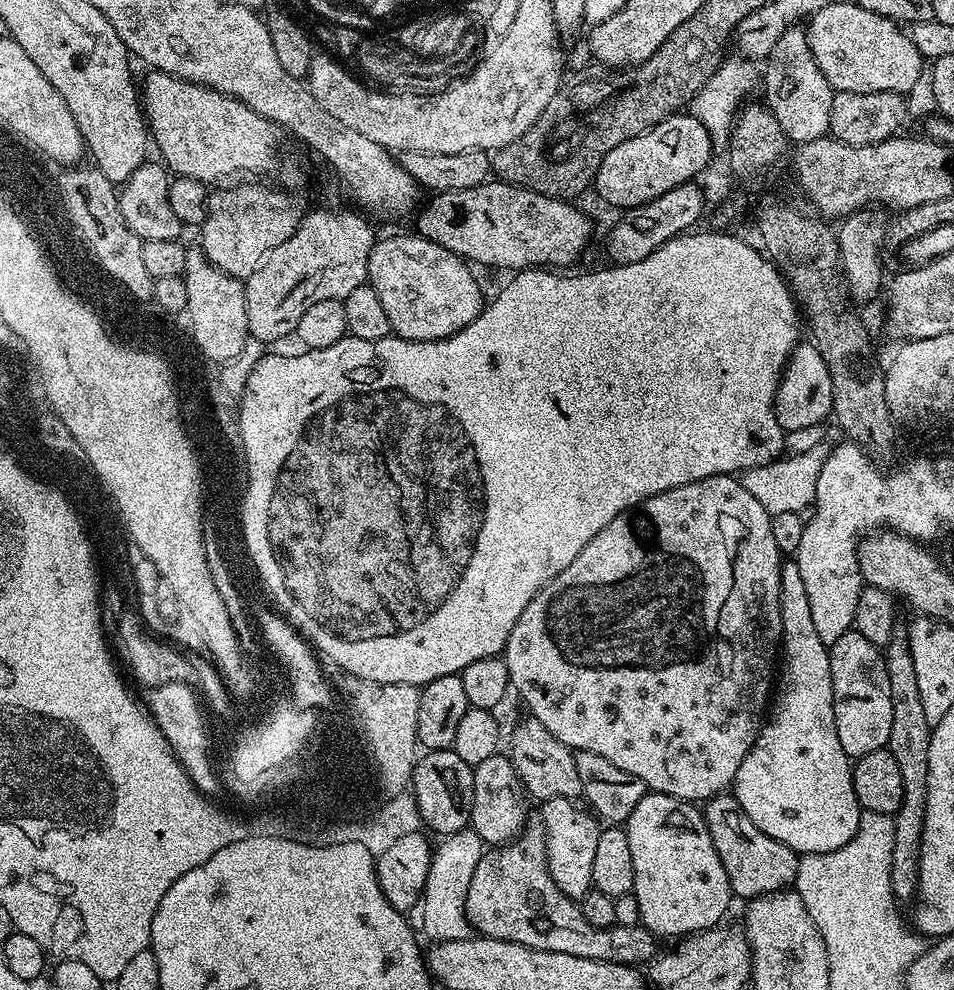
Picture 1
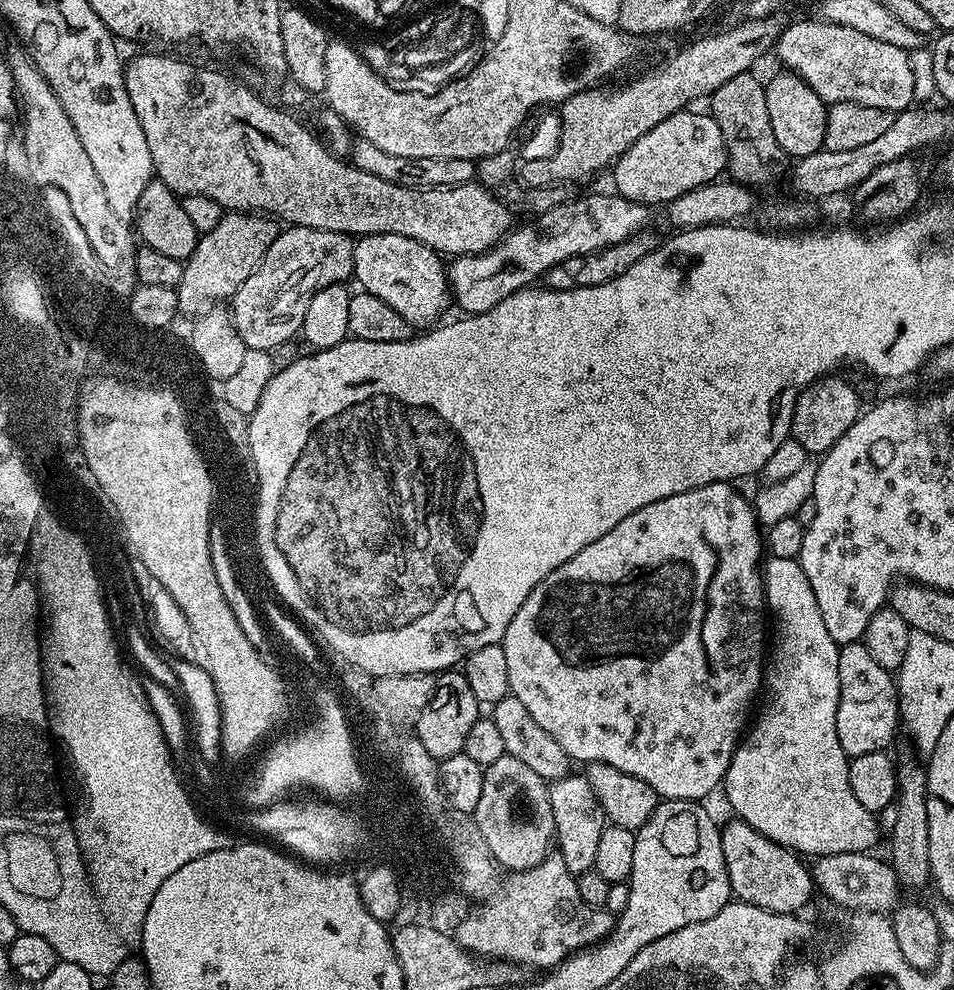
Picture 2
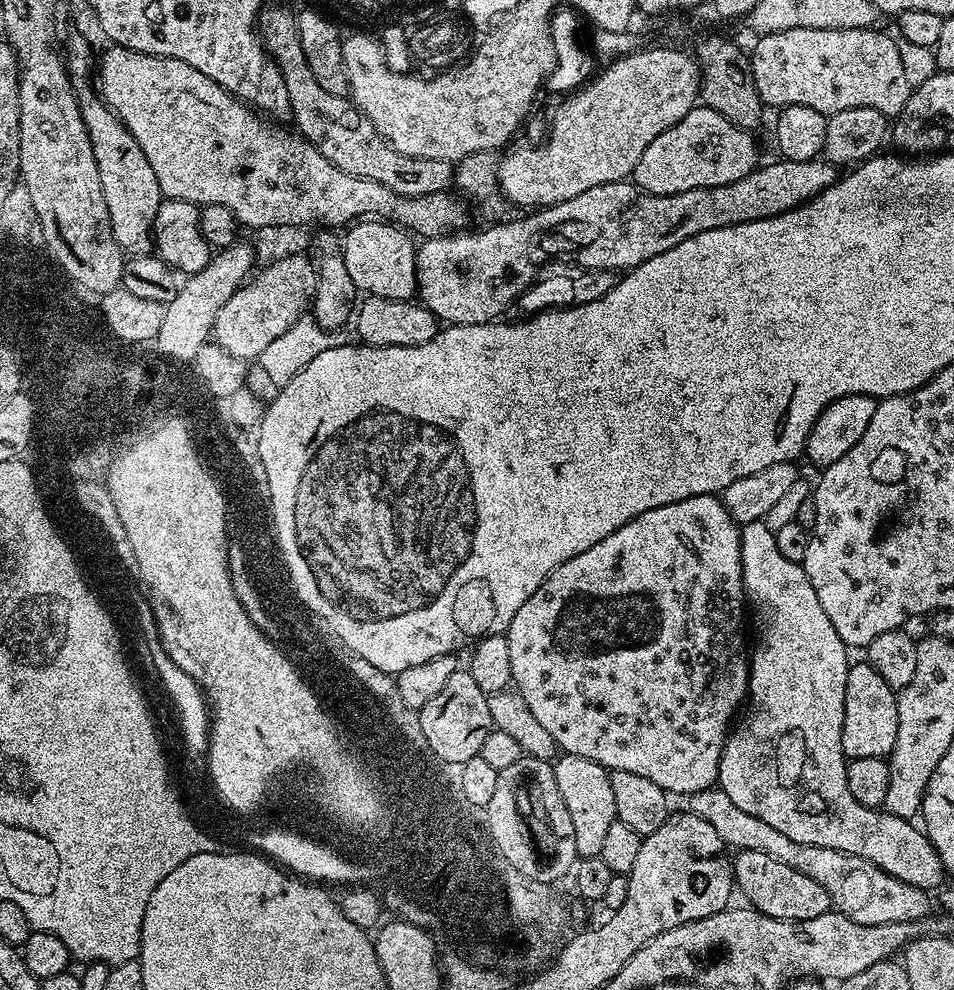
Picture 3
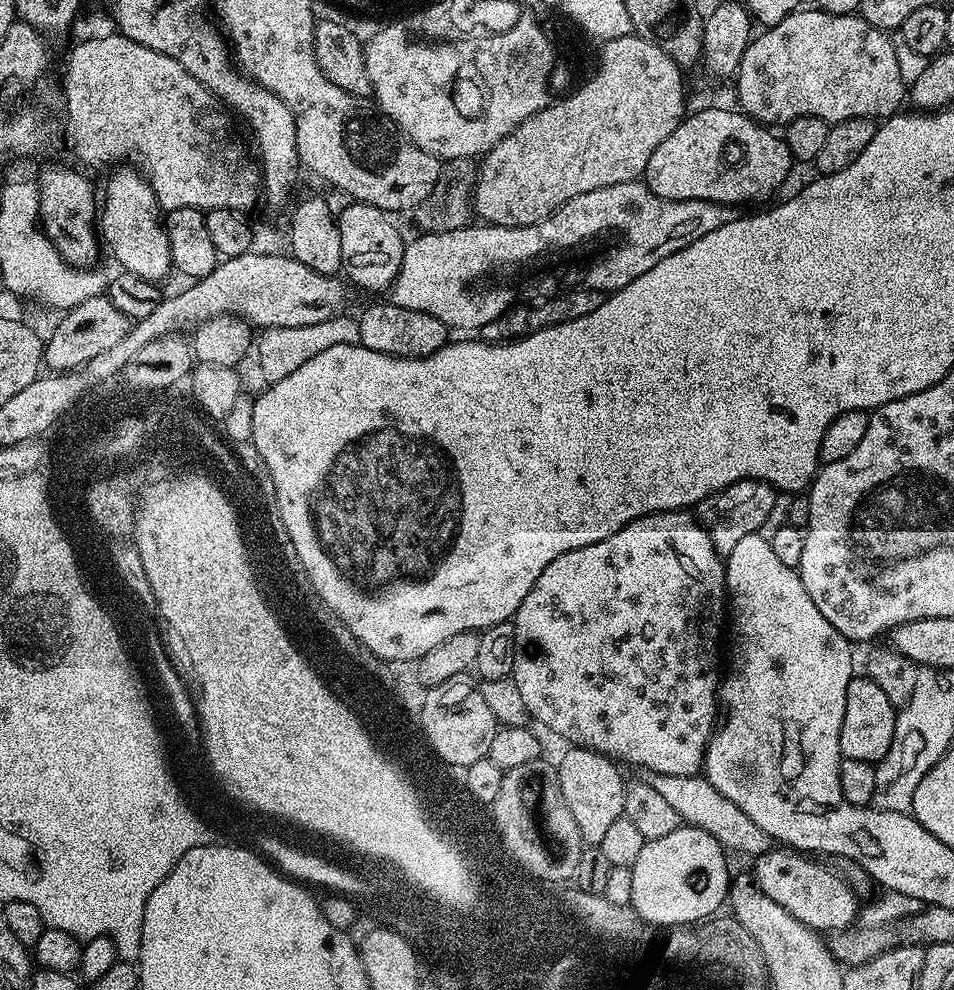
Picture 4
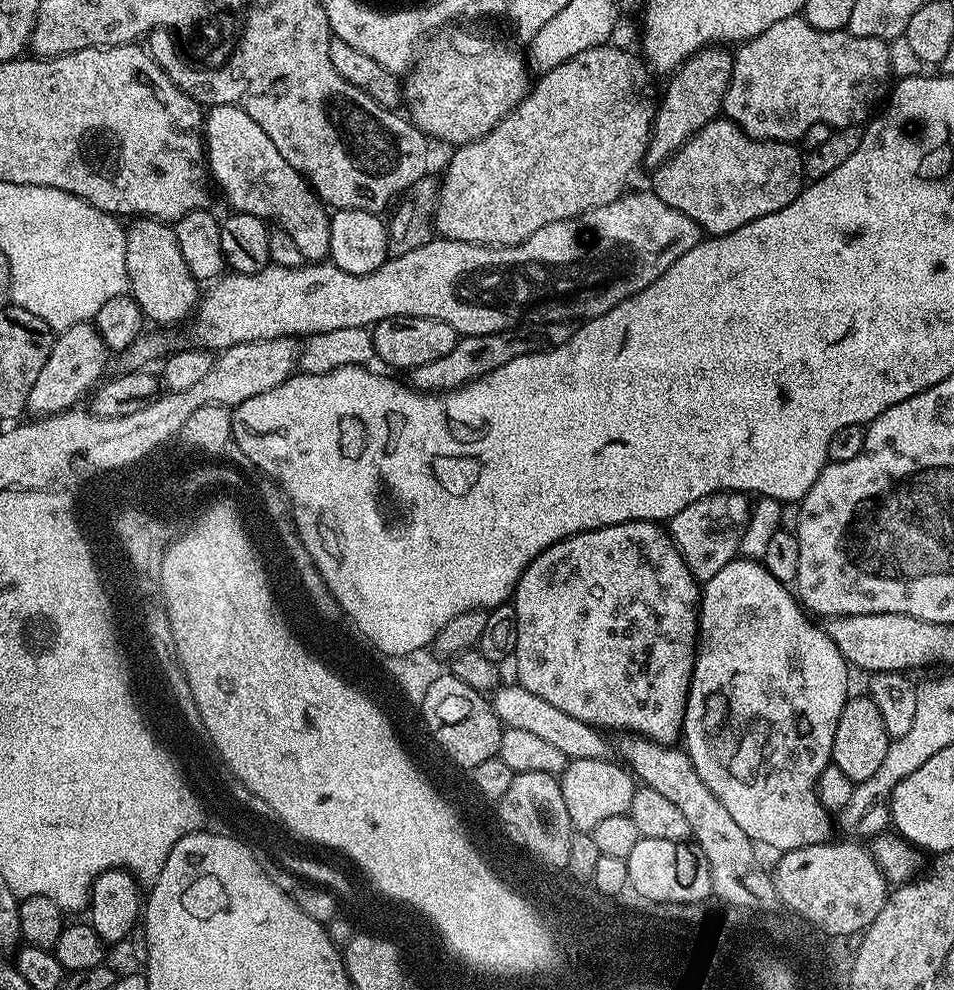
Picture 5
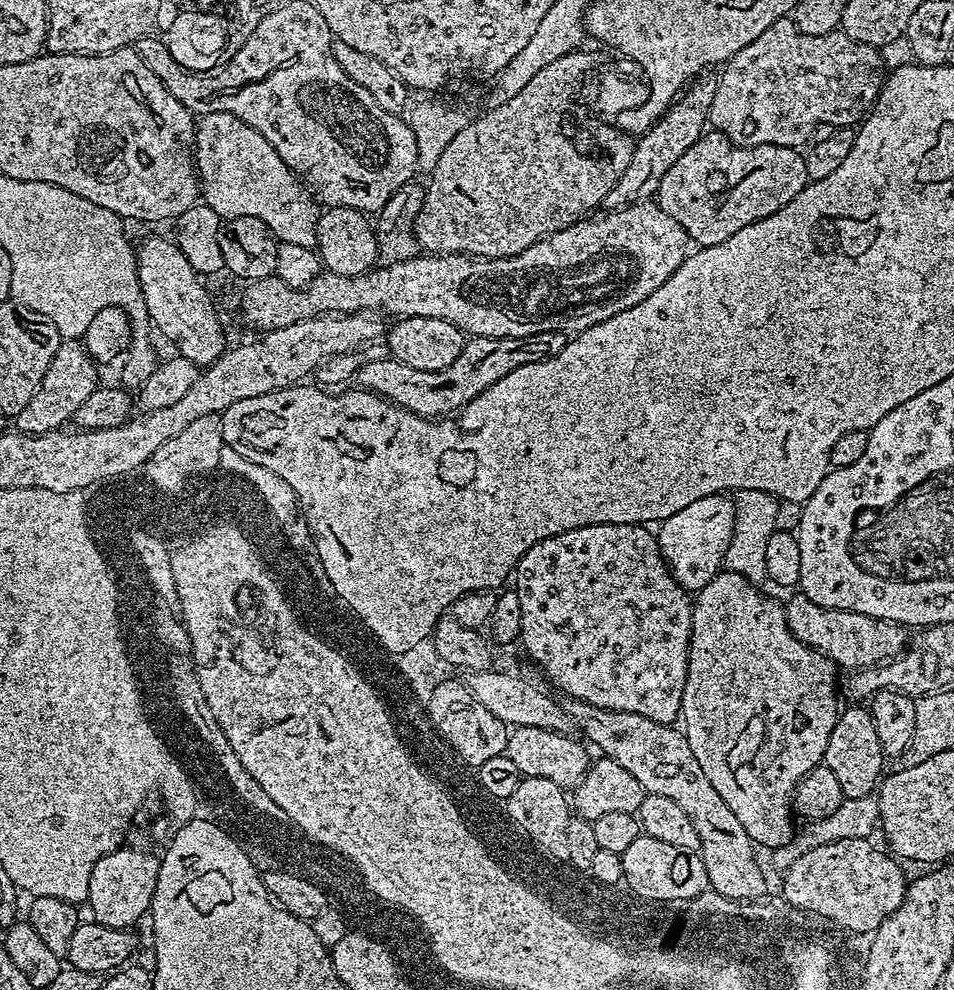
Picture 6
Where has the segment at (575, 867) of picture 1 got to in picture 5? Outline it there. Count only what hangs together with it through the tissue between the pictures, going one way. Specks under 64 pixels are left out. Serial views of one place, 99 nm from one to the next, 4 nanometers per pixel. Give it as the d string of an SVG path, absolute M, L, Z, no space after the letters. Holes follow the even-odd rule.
M594 758L569 759L565 763L564 771L559 773L562 798L566 801L566 811L570 813L570 822L577 833L591 833L598 822L611 818L613 814L627 813L630 798L636 793L638 784L627 767L624 769L616 763Z

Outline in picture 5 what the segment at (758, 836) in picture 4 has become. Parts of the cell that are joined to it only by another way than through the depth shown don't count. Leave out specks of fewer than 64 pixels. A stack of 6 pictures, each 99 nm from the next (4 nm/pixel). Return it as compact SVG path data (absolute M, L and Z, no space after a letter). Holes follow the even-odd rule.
M510 684L495 691L496 700L493 708L503 725L509 728L529 730L544 742L557 747L567 759L581 760L582 758L594 758L595 760L612 760L612 748L608 745L609 737L601 729L594 728L586 722L579 722L565 714L562 710L555 709L548 702L538 698L536 694L530 694L528 690L517 684Z

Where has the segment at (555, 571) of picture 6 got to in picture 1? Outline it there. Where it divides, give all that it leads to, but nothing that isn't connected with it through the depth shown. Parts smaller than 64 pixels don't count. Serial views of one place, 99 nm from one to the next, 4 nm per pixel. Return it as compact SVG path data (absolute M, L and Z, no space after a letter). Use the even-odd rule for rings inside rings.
M731 475L707 476L686 486L674 486L618 514L610 526L602 526L602 530L582 546L582 554L578 554L562 574L554 577L533 598L530 606L526 606L526 610L522 610L522 618L518 618L514 630L510 630L502 658L508 667L511 687L520 691L525 706L532 711L529 712L531 719L542 722L542 726L546 726L546 730L550 730L550 734L566 747L576 752L602 754L602 758L614 762L614 766L626 770L626 774L642 778L645 789L689 802L707 802L731 789L736 783L742 758L750 754L765 723L770 693L774 688L778 649L784 635L780 609L782 554L778 546L774 546L771 521L771 515L761 503L735 475Z

